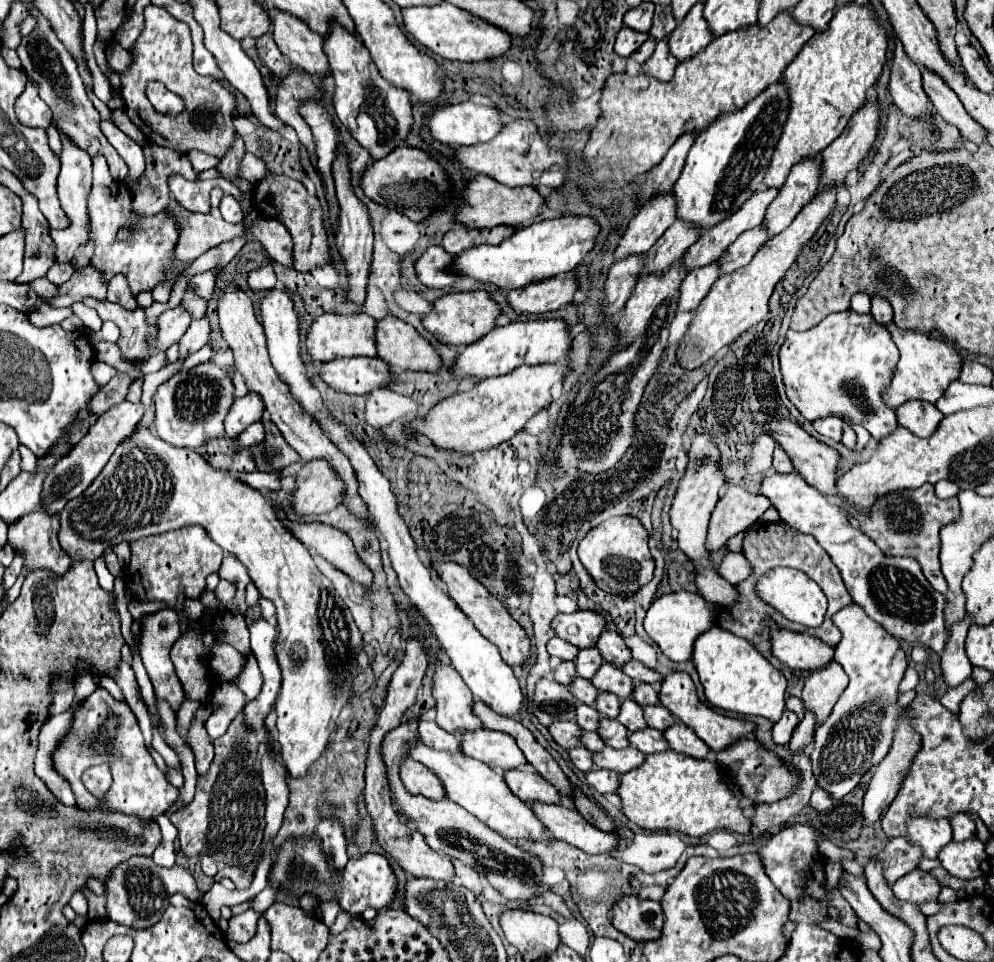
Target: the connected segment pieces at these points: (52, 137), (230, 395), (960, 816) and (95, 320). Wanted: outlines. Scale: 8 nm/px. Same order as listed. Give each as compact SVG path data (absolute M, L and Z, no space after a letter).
M53 125L47 129L47 135L49 135L49 147L51 147L51 151L59 157L61 155L61 151L63 151L63 145L61 145L61 137L59 137L59 131L57 129L53 129Z
M207 361L189 371L175 373L169 381L157 387L153 401L157 409L155 411L157 435L171 445L199 449L207 445L211 439L227 435L223 421L235 401L235 385L223 367Z
M955 813L949 821L953 827L955 841L965 841L969 837L975 837L975 821L969 813Z
M75 302L73 313L78 316L85 327L97 332L101 329L103 323L95 309L87 307L83 302Z

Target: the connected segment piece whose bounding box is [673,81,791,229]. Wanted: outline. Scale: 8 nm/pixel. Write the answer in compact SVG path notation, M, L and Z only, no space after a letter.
M785 81L771 83L745 107L721 113L695 139L683 173L677 179L673 193L679 205L679 219L707 229L735 213L763 183L769 169L775 143L783 133L789 113L789 89Z

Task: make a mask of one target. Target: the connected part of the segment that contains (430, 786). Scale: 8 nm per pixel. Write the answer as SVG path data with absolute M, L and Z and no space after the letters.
M411 757L403 759L401 763L401 781L411 793L419 793L435 801L441 801L443 797L447 797L441 779L431 769L427 769L423 763Z

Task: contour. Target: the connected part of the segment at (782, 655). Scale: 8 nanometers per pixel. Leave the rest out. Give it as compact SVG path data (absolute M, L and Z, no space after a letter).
M777 625L769 627L771 627L771 639L769 639L771 651L787 667L797 671L817 671L833 659L835 649L825 645L817 637L787 631Z

